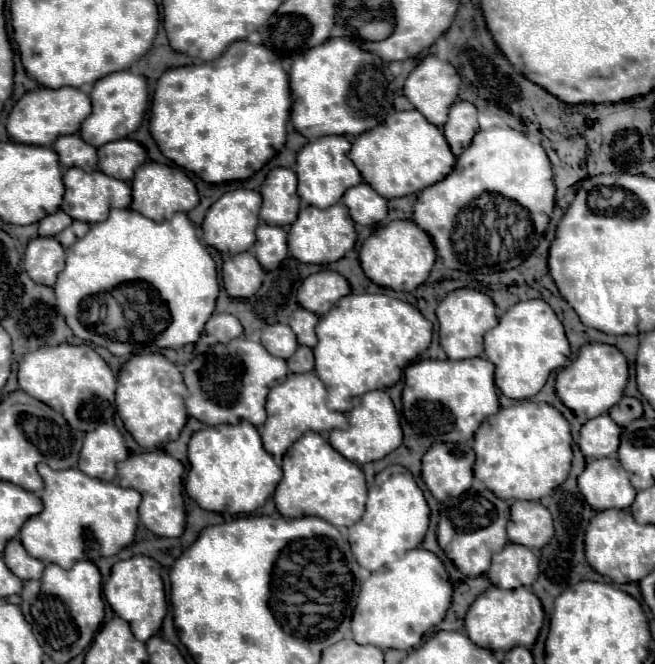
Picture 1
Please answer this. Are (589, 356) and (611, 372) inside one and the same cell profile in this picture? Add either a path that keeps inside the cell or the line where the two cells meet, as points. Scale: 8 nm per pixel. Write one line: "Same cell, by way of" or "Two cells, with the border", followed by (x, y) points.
Same cell, by way of (592, 368), (605, 377)

